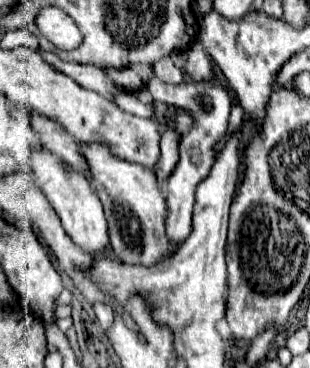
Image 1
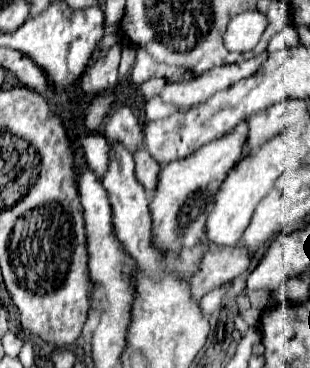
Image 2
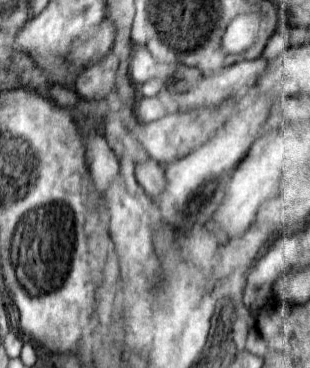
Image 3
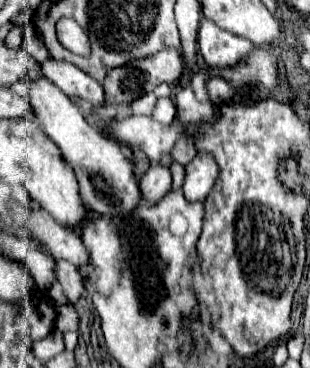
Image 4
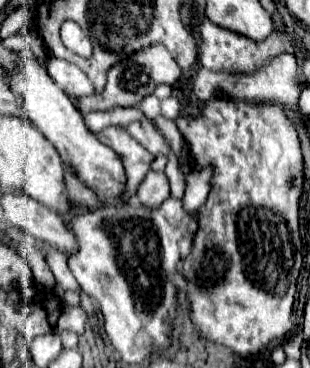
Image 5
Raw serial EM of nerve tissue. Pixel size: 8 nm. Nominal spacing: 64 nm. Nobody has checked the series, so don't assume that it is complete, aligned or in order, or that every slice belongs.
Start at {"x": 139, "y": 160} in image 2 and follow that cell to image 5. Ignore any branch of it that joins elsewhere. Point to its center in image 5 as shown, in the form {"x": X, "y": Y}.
{"x": 154, "y": 192}

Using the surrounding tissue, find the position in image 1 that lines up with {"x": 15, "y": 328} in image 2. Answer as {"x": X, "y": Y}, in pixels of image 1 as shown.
{"x": 294, "y": 328}

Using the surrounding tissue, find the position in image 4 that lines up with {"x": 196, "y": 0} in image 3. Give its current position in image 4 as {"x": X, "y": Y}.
{"x": 113, "y": 0}

